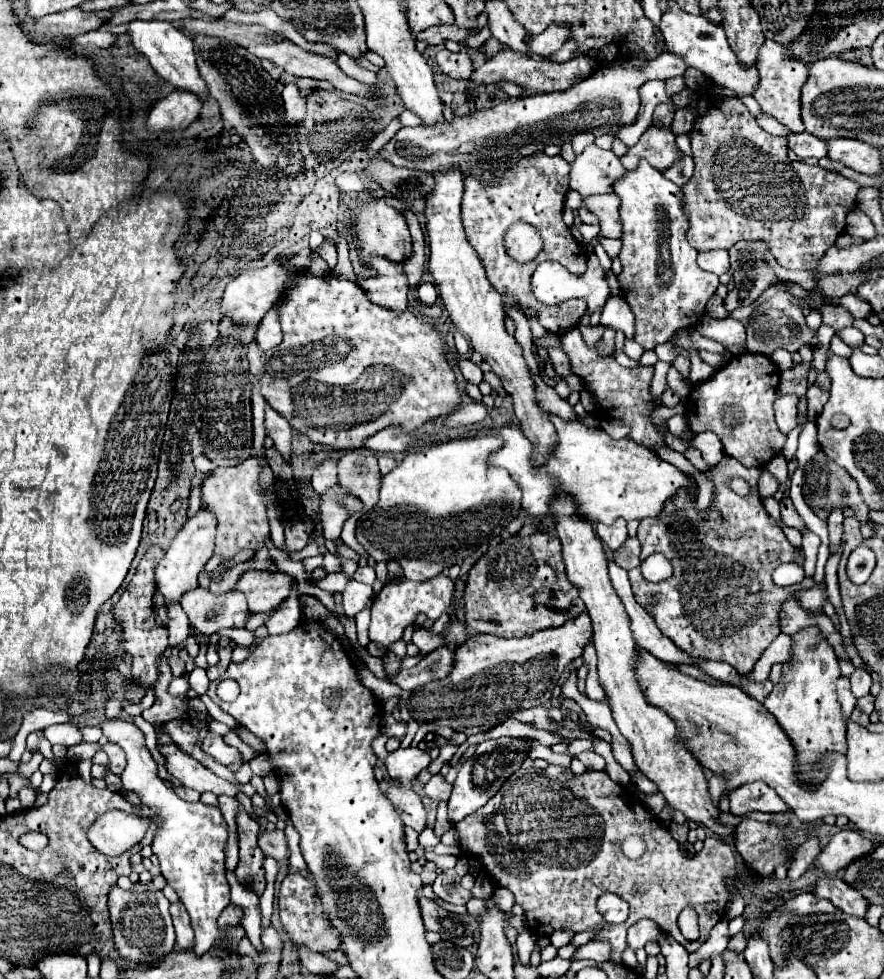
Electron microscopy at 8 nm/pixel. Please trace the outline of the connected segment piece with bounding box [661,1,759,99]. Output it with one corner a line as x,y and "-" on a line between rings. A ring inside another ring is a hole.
671,1
671,11
665,11
663,17
661,17
661,33
665,37
667,51
681,57
689,67
695,67
695,69
703,71
717,85
723,85
723,87
731,89
739,99
755,95
757,85
759,85
759,75
755,71
755,65
753,67
743,67
735,59
735,53
727,45
725,31
719,23
713,23
703,15
685,13
683,9
679,9
675,5
675,1

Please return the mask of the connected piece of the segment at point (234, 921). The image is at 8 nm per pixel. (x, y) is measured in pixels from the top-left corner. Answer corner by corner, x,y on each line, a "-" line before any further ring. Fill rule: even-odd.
229,905
227,909
223,909
223,915
219,917
219,923
223,923
223,927
227,925
239,925
241,919
241,909
235,905

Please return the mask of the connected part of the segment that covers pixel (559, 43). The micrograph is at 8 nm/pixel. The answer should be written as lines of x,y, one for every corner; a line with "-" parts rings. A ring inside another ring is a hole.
553,23
549,25
545,31
541,31
539,35
531,35
527,33
525,35
525,45
527,45
527,51
535,53
535,55
541,55
545,59
551,61
551,57
563,47
563,43
571,37
571,29
567,23

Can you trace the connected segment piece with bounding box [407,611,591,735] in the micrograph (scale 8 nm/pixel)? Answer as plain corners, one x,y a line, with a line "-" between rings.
583,611
579,619
571,619
571,623
565,623
563,627
549,627
535,635
525,635
521,639
503,639
489,633
477,633
471,635
465,643
461,643
455,649
455,665
447,679
439,683
429,683
419,691
411,693
411,699
407,703
407,709
411,717
419,723
423,721
445,721
451,729
463,731
467,735
487,731
493,725
501,723
503,719
511,717
515,711
545,705
551,699
551,691
557,685
561,673
565,667
583,653
585,643
591,639
591,619

